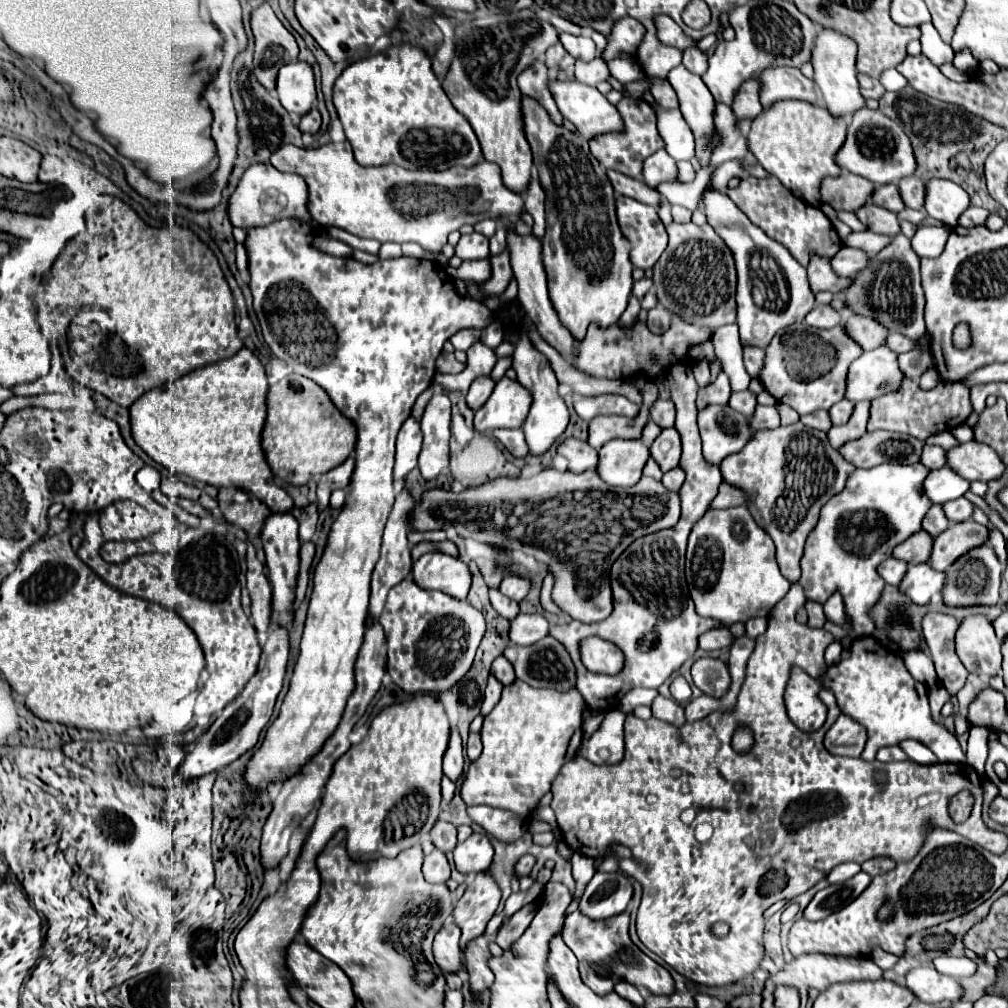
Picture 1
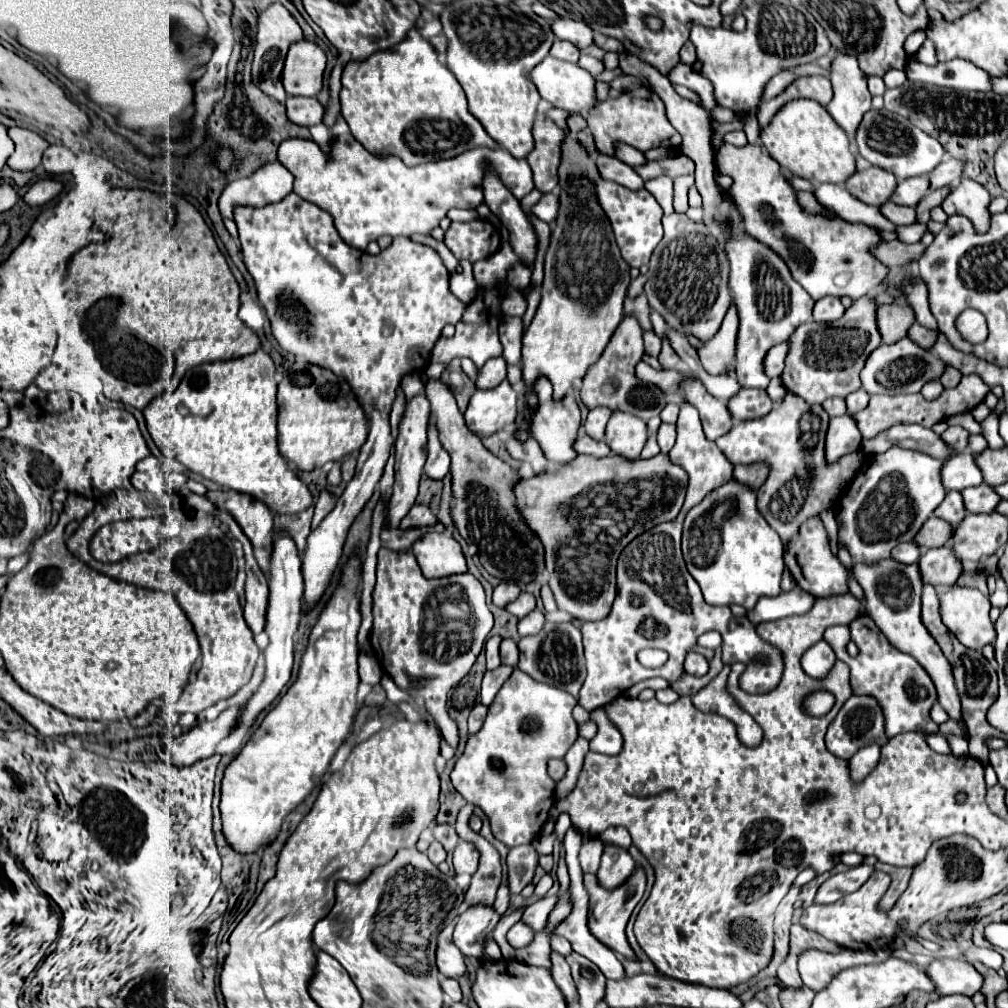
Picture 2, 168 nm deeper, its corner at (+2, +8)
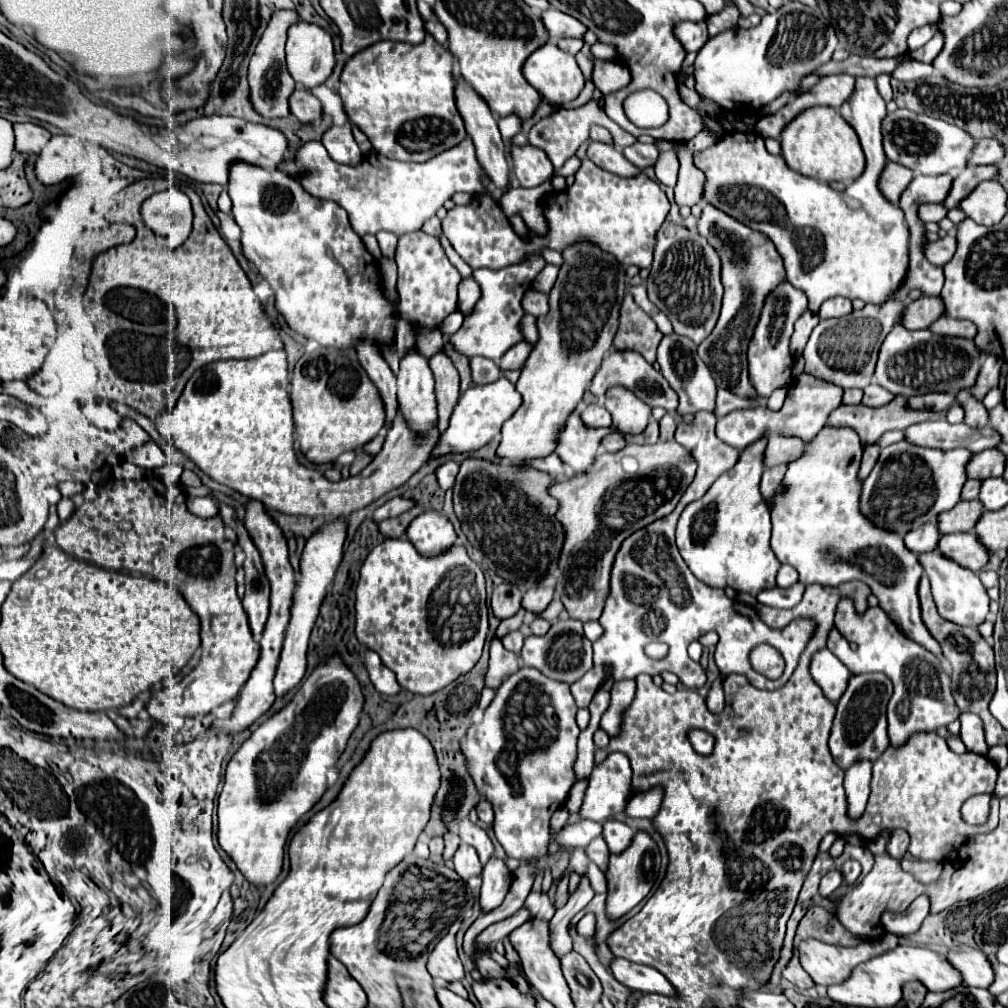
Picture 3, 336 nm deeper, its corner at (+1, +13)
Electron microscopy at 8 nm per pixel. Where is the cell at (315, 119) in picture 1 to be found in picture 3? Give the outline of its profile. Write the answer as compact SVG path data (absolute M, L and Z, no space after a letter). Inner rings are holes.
M296 88L294 94L290 96L290 112L302 122L302 124L308 124L316 118L322 116L322 106L320 106L320 100L306 88Z

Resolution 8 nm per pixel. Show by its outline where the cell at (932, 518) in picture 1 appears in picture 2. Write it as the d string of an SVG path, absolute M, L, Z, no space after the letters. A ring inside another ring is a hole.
M947 491L943 503L933 511L933 515L939 519L945 519L951 525L957 525L967 515L965 507L961 505L961 493L959 491Z

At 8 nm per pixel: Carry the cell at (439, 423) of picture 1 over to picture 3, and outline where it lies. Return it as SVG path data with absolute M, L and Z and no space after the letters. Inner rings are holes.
M448 460L446 464L442 464L438 470L436 470L436 476L438 476L438 482L440 482L440 488L442 490L450 490L456 482L456 474L458 474L458 464L454 460Z

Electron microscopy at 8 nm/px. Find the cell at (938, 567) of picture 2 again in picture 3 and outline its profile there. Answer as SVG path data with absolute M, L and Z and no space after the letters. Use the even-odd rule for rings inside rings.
M974 532L944 534L942 542L938 544L938 550L942 550L942 554L950 554L950 558L962 562L962 566L974 572L980 572L986 566L990 556L986 546L978 540Z

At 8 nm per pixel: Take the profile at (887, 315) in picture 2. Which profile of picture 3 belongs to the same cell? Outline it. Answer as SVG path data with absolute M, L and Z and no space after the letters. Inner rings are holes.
M922 296L906 306L904 326L910 330L930 328L940 316L944 316L944 300L940 296Z

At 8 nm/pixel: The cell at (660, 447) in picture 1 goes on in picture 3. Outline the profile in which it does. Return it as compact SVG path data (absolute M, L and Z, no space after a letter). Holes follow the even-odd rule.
M666 414L660 420L660 440L674 440L674 432L676 432L676 420L672 414Z

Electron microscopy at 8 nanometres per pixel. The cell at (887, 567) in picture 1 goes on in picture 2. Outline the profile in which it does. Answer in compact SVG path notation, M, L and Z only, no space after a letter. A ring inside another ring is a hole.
M901 543L901 545L897 545L897 547L891 551L891 557L893 557L895 561L903 563L903 565L915 563L915 561L919 559L919 555L921 555L921 551L919 551L919 547L917 547L915 543Z

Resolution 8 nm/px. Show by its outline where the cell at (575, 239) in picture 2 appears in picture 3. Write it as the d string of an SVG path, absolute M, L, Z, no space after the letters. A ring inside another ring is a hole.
M582 244L582 246L568 246L564 252L562 252L562 256L564 256L564 266L560 268L560 274L558 274L558 280L556 280L556 284L554 284L554 288L550 290L550 312L546 314L546 316L540 316L538 318L538 332L540 332L540 340L538 340L538 344L534 346L534 350L532 350L532 354L530 354L530 358L526 360L526 366L522 368L522 372L520 372L520 378L518 378L518 382L516 382L516 390L520 392L520 396L522 396L522 406L516 410L516 414L502 426L502 442L500 442L500 446L498 446L498 450L496 450L496 454L500 456L500 458L504 458L504 460L508 460L512 466L516 466L516 468L526 468L528 466L528 460L532 460L532 458L546 458L546 456L550 456L554 450L556 450L556 444L558 444L558 436L560 436L560 432L564 430L564 424L566 424L566 420L568 420L568 416L576 410L576 406L578 406L578 402L582 400L582 396L584 396L584 392L586 392L586 388L588 388L588 384L590 384L590 380L594 378L594 374L584 374L584 370L580 370L580 368L584 368L584 364L598 364L598 368L600 368L600 362L602 362L602 358L604 358L604 354L612 348L612 340L614 340L614 334L616 334L616 328L618 328L618 310L620 310L620 304L622 304L622 298L624 298L624 266L618 266L618 262L614 262L612 258L610 258L610 254L602 254L596 246L586 246L586 244Z

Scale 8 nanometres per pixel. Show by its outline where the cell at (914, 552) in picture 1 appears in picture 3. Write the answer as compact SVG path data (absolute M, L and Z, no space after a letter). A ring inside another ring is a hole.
M960 500L952 510L938 516L938 528L942 534L952 532L970 532L980 520L984 506L980 500Z

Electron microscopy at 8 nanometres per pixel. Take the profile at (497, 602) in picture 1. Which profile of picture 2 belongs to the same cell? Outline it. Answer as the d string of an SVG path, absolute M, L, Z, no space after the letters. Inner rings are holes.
M521 593L515 601L511 601L507 607L505 607L511 615L515 615L515 617L523 617L523 615L527 615L527 613L531 613L533 609L535 609L535 597L531 595L531 593Z

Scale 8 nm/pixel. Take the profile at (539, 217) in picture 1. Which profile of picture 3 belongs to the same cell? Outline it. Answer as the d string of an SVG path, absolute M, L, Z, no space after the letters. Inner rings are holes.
M592 98L590 102L586 102L584 106L580 106L580 108L574 108L574 110L556 110L556 112L552 112L548 118L542 118L540 124L534 124L534 126L530 128L528 142L534 144L534 146L538 146L538 148L542 148L542 150L550 156L554 168L558 170L558 168L562 168L562 164L564 164L570 156L576 154L576 150L580 148L580 144L584 144L584 142L588 140L588 134L590 134L590 126L592 126L592 124L598 124L598 126L608 128L610 134L614 136L614 146L616 146L618 150L622 150L622 148L626 148L626 146L630 146L630 144L636 142L636 138L634 138L632 134L628 134L626 130L622 130L616 122L612 122L612 120L604 114L602 106L600 106L598 100L594 100L594 98Z

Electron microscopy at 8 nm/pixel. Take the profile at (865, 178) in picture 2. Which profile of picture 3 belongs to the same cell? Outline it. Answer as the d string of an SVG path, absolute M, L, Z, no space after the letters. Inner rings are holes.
M888 162L886 164L886 170L882 172L882 194L886 194L886 198L890 198L890 202L896 202L900 200L902 192L910 186L914 178L914 172L902 164L896 164L896 162Z

